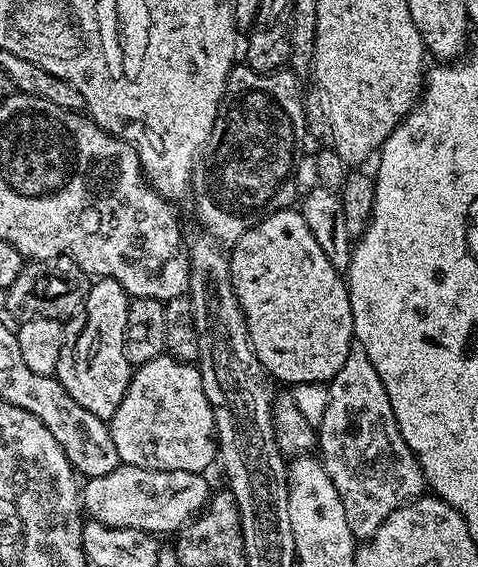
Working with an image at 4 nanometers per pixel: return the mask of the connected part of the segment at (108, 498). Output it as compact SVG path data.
M120 465L113 469L113 473L105 473L105 477L93 477L82 484L81 507L94 522L117 529L141 529L156 537L163 537L166 531L179 532L184 523L194 519L203 510L213 494L213 487L207 484L207 477L197 471L154 471Z

